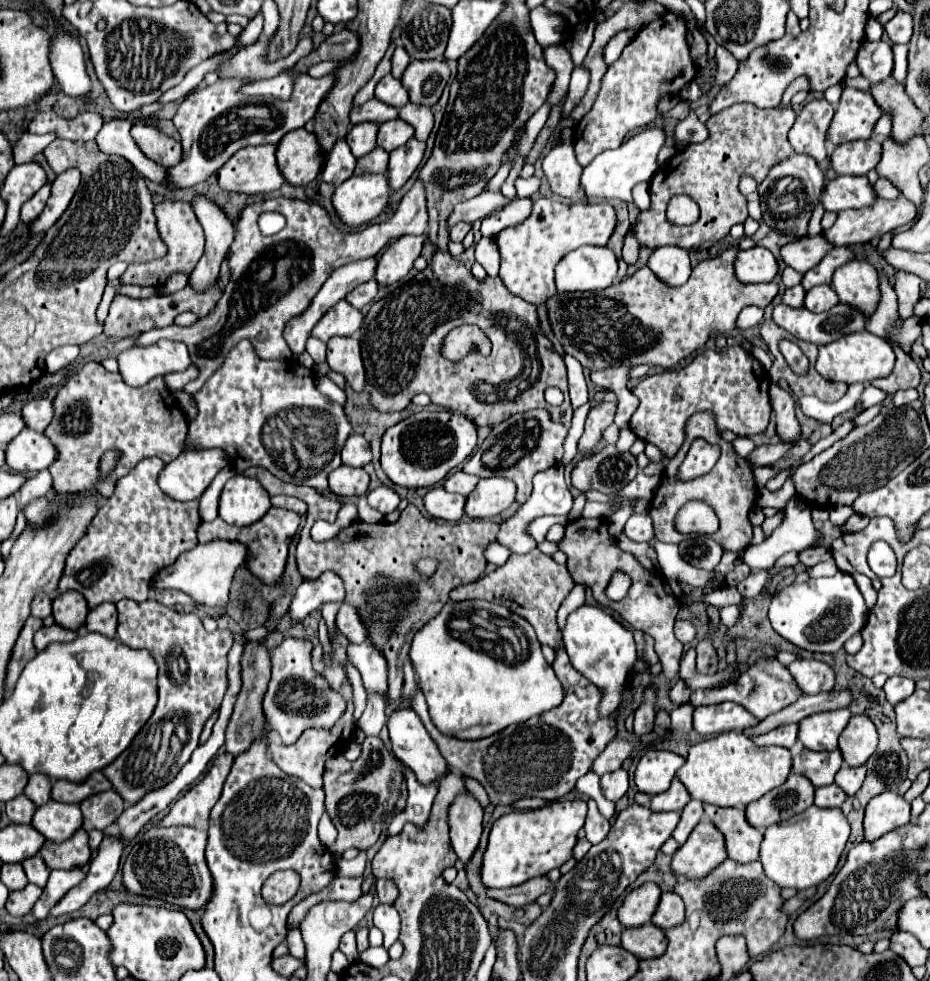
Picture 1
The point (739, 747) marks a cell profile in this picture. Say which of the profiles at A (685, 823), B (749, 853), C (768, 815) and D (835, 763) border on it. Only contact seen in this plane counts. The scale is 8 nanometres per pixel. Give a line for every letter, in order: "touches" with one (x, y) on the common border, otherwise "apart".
A: touches (697, 799)
B: touches (723, 806)
C: touches (770, 791)
D: touches (792, 761)

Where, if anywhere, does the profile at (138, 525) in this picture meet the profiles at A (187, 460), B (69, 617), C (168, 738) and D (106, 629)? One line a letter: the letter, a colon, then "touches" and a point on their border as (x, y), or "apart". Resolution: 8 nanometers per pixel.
A: touches (168, 494)
B: touches (80, 595)
C: touches (133, 600)
D: touches (102, 603)

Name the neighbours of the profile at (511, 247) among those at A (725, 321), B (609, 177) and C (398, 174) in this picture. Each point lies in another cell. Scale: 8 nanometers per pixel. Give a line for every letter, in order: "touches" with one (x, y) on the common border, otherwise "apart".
A: touches (549, 297)
B: touches (600, 199)
C: apart

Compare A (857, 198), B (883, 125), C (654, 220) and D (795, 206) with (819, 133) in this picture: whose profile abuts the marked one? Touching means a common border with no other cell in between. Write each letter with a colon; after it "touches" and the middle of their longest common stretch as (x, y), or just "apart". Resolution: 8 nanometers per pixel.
A: apart
B: apart
C: touches (789, 131)
D: touches (808, 155)

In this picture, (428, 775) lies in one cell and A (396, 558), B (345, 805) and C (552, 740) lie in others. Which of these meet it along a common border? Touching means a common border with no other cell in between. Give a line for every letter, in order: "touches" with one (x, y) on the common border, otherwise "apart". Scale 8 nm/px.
A: touches (393, 711)
B: touches (398, 760)
C: touches (430, 735)

